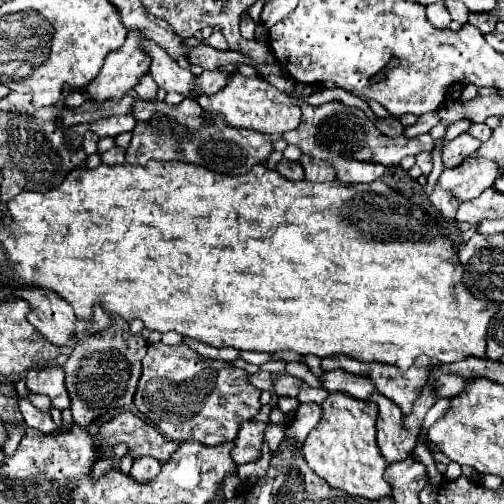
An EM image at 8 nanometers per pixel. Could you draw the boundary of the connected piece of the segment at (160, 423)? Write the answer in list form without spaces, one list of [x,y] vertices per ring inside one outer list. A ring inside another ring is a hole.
[[[150,344],[142,358],[142,378],[134,406],[170,440],[198,440],[206,446],[232,442],[238,426],[252,420],[260,410],[260,390],[250,386],[248,374],[222,360],[202,358],[184,344]]]

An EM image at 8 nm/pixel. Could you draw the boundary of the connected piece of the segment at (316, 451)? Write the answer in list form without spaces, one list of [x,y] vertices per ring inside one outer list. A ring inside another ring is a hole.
[[[330,392],[322,402],[322,418],[304,440],[302,454],[308,466],[332,488],[372,500],[390,496],[390,486],[382,478],[386,462],[376,446],[376,414],[374,402],[364,402],[342,392]]]

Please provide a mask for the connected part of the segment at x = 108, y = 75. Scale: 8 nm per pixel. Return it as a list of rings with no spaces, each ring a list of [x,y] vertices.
[[[128,32],[124,46],[106,56],[98,78],[94,78],[90,86],[86,86],[86,94],[92,102],[102,104],[114,98],[122,98],[138,84],[144,74],[148,74],[150,58],[142,54],[138,46],[140,40],[142,34]]]

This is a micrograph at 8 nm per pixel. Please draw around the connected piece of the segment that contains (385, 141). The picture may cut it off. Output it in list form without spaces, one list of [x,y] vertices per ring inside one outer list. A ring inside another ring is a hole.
[[[328,102],[322,106],[304,104],[300,126],[292,132],[286,132],[282,138],[288,144],[298,146],[306,156],[324,162],[334,162],[338,158],[344,160],[354,158],[360,162],[376,162],[384,166],[398,166],[402,158],[416,156],[420,152],[430,152],[434,148],[434,140],[430,134],[422,134],[416,138],[408,138],[408,136],[388,138],[370,122],[370,118],[360,108],[352,108],[340,102]]]

